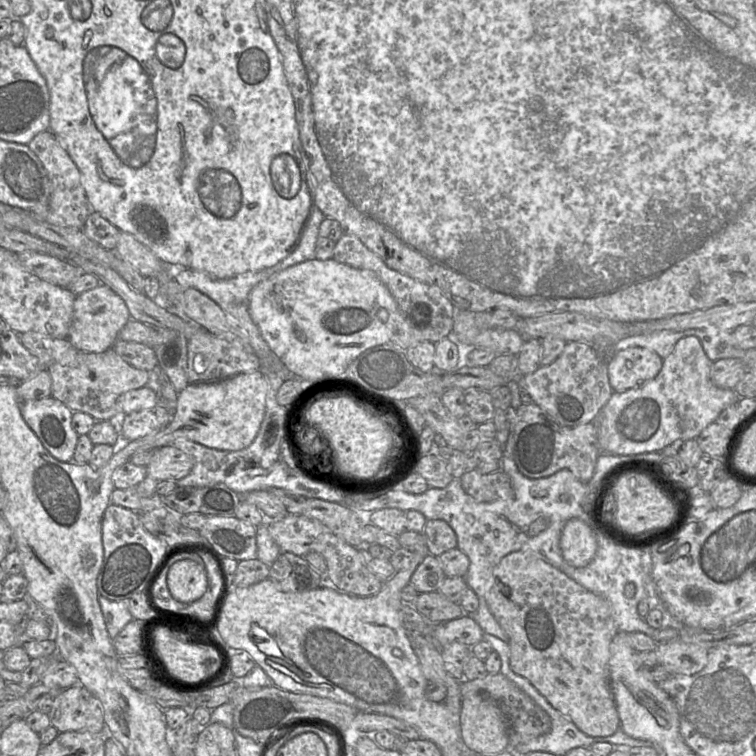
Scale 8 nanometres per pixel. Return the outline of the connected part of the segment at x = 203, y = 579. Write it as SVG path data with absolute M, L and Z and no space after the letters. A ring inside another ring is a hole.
M194 554L178 555L169 567L167 586L171 595L184 603L199 600L209 587L206 566Z

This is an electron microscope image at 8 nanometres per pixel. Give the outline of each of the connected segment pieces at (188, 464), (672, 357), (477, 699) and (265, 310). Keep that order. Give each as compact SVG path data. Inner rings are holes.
M174 445L156 449L146 467L147 477L156 481L177 480L187 476L193 468L193 459Z
M683 337L676 343L673 351L663 359L662 368L655 378L638 387L614 392L592 422L597 430L601 453L637 455L661 451L679 440L697 439L708 425L716 422L723 410L735 404L740 398L734 390L721 389L712 382L712 363L698 338Z
M500 672L488 673L481 678L461 682L460 693L461 738L465 746L474 753L480 755L499 754L509 749L509 741L511 747L514 747L551 730L552 720L549 714L513 681Z
M310 259L289 268L286 268L270 278L257 284L250 292L248 299L249 313L253 322L258 327L260 334L270 349L284 363L287 369L295 377L308 382L321 382L328 377L344 377L349 364L366 350L392 342L392 336L398 324L398 306L387 287L371 271L353 268L334 259L319 260Z

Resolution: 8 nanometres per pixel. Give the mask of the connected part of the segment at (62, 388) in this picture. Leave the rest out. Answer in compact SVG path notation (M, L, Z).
M114 348L105 352L80 353L69 365L52 364L46 370L52 381L51 397L59 400L73 412L83 412L96 421L114 422L123 415L118 413L118 401L127 391L146 387L149 372L125 362Z

